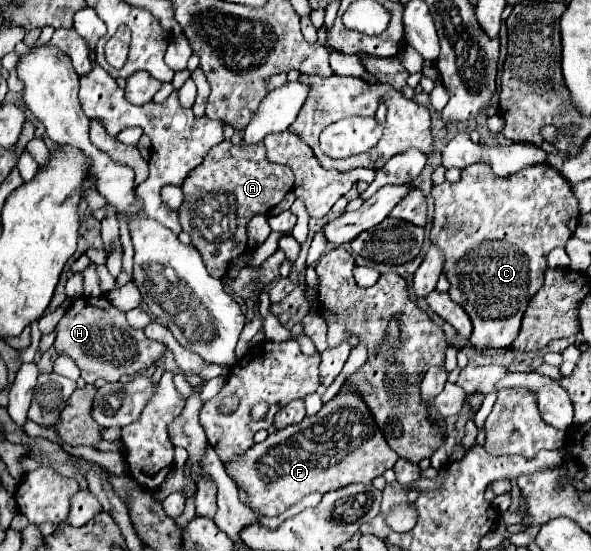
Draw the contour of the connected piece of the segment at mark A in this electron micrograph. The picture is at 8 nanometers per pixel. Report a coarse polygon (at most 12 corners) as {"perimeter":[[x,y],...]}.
{"perimeter":[[217,144],[183,180],[179,222],[225,278],[247,224],[295,176],[261,146]]}

